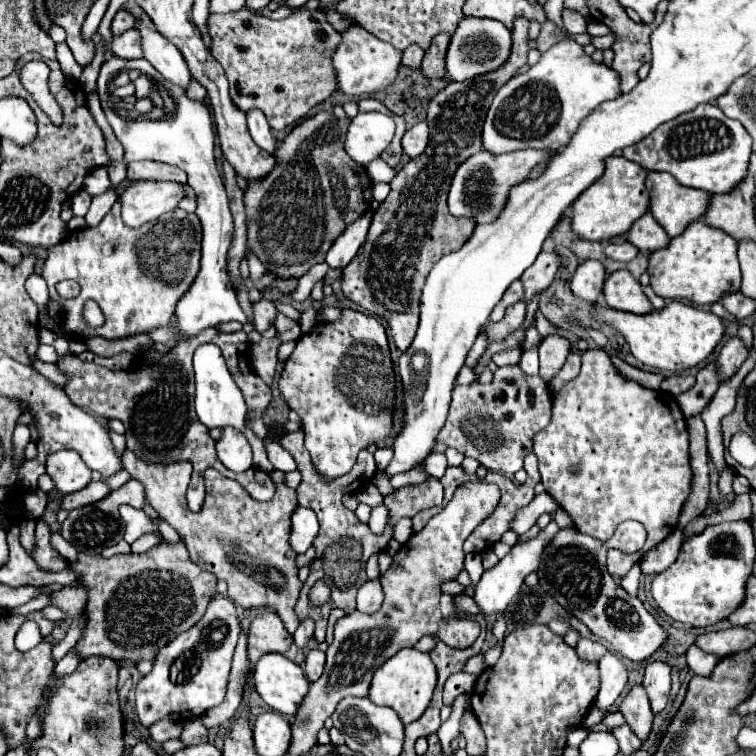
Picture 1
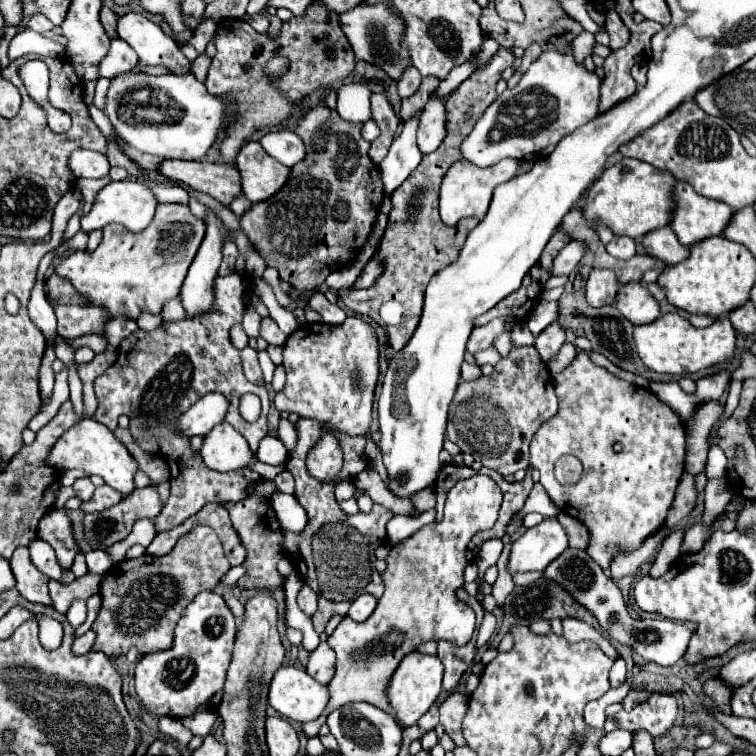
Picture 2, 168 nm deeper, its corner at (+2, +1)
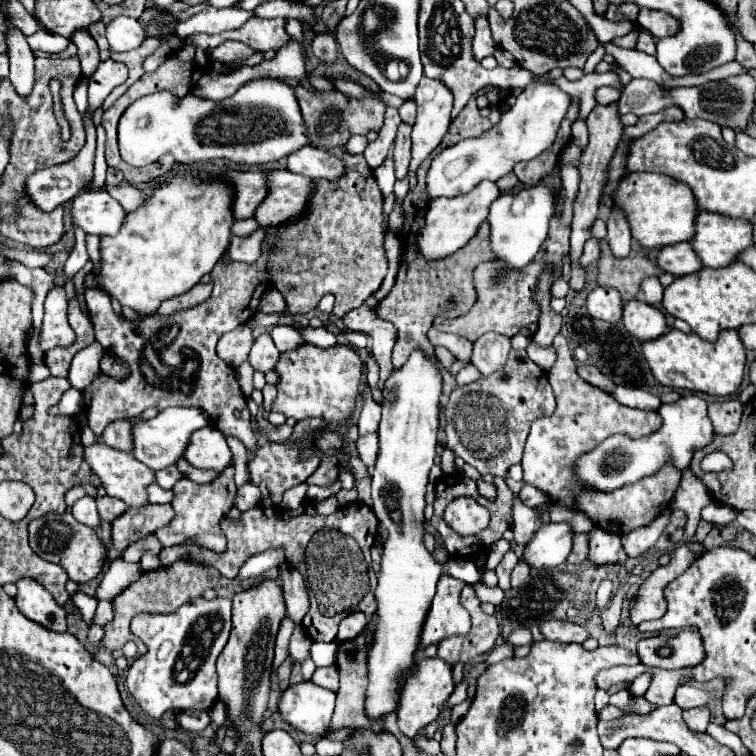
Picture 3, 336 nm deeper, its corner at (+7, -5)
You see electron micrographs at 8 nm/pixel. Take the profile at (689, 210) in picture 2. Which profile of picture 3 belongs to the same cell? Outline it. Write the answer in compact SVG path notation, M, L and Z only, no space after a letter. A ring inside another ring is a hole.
M700 211L696 219L696 235L690 243L704 267L728 267L754 243L752 223L748 219L728 219L726 215Z

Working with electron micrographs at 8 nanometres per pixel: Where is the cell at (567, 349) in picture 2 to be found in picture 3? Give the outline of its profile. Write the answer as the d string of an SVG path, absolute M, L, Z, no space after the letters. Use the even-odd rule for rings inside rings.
M530 341L530 345L526 347L526 353L528 353L528 357L530 357L532 361L536 361L536 365L538 365L540 369L544 369L544 371L548 371L548 369L554 365L554 361L556 361L556 353L552 351L552 347L540 347L540 345L534 343L534 341Z

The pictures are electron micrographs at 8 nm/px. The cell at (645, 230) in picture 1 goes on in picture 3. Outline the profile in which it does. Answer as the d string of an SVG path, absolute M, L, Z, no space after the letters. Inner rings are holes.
M678 243L678 245L662 247L658 253L658 265L676 277L696 273L704 267L690 243Z

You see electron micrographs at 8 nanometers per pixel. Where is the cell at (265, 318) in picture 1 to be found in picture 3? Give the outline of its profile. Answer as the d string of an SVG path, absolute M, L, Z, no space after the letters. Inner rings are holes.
M262 333L252 345L248 361L254 371L272 371L278 363L278 357L280 357L280 353L278 353L272 337L268 333Z

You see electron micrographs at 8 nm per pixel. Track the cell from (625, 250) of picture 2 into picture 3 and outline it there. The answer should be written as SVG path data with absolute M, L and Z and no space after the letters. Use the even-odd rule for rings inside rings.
M612 209L610 215L608 215L608 237L606 241L610 243L612 247L612 253L616 257L626 257L628 251L630 251L630 225L628 225L628 219L626 215L620 211L620 209Z

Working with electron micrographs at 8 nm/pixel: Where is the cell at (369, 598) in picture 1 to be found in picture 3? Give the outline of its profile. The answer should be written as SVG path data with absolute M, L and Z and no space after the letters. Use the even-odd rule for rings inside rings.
M358 611L358 613L352 613L352 615L348 615L348 617L344 617L342 623L340 623L338 641L344 643L344 641L350 641L350 639L356 639L356 637L364 631L366 625L368 625L368 619L366 619L366 615L360 613L360 611Z

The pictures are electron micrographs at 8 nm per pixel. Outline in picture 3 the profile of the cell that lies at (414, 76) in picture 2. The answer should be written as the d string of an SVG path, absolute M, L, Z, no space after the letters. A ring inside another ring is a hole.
M410 99L410 101L404 101L404 105L400 107L400 117L402 117L402 123L406 125L414 125L414 117L416 117L416 103Z

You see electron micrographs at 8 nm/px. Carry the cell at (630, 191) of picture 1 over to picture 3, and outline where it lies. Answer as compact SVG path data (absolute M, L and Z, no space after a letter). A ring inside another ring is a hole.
M630 173L626 175L614 195L614 207L620 207L630 221L632 237L646 249L662 249L694 237L694 221L698 203L690 187L678 179L660 173Z

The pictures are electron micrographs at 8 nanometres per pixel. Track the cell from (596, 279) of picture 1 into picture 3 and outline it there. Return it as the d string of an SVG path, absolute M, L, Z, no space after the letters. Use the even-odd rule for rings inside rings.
M596 287L588 295L588 311L592 317L606 323L618 323L622 319L622 297L618 291L608 287Z

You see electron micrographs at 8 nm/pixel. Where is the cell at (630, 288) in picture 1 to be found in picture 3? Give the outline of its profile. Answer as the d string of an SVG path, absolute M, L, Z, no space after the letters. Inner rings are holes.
M628 301L624 305L624 327L642 343L658 339L666 333L664 313L642 301Z

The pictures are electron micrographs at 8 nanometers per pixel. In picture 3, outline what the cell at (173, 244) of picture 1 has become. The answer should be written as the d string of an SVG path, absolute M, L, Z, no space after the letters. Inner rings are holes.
M198 171L176 173L168 183L156 187L154 193L144 201L144 205L126 215L126 221L114 237L100 239L102 271L100 277L96 277L98 289L116 297L120 305L130 307L138 313L156 313L162 301L190 291L206 273L212 271L218 259L224 257L232 237L232 203L234 191L228 179L222 179L214 173Z

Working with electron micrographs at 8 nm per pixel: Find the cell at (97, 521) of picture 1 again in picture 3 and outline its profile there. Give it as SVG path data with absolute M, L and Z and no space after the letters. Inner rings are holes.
M148 505L148 507L132 507L120 519L112 523L112 539L114 547L124 551L130 543L156 533L160 527L168 525L174 517L174 509L170 505Z

